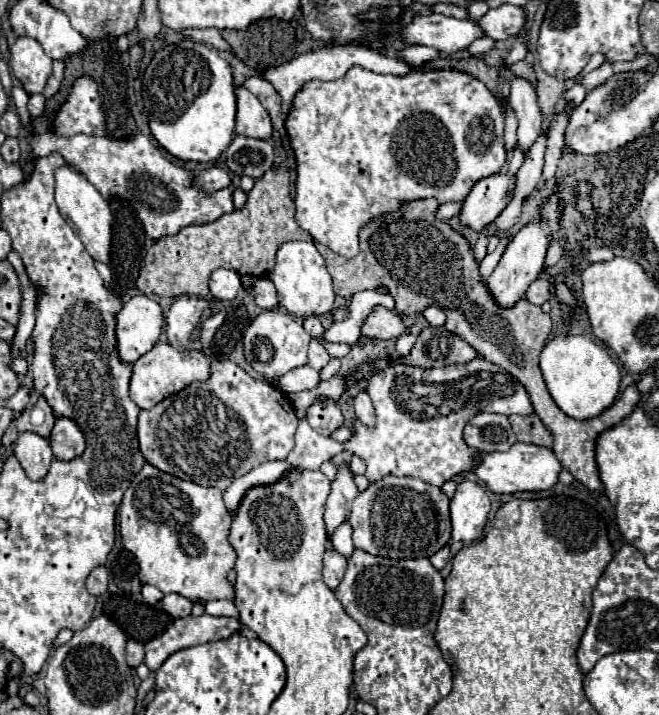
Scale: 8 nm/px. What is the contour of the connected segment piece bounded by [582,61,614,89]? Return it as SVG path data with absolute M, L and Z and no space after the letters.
M604 61L598 69L594 69L594 71L590 71L590 73L586 73L586 77L584 77L584 87L586 89L594 89L596 85L602 85L610 75L612 75L614 71L612 71L612 65L608 63L608 61Z

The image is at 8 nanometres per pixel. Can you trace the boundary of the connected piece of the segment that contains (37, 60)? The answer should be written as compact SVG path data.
M18 37L10 47L10 67L22 87L32 95L44 91L46 79L52 71L52 59L36 39Z

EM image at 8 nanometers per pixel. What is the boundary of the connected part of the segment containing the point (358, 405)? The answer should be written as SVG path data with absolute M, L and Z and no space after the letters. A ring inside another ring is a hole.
M360 391L358 397L354 397L354 409L356 409L356 417L362 425L372 427L376 423L376 413L374 413L374 405L368 397L366 391Z

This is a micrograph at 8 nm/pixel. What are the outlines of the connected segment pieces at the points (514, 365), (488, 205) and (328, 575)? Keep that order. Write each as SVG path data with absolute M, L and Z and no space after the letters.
M436 199L412 201L402 205L402 211L370 221L362 229L362 249L352 259L340 257L330 249L318 249L326 259L326 267L334 283L334 293L350 299L358 291L386 285L396 301L398 313L418 315L432 305L440 307L448 317L444 327L450 333L468 341L468 345L472 345L478 355L482 355L490 363L504 367L526 387L534 411L554 433L552 451L556 459L588 489L602 491L604 487L598 477L594 459L596 437L598 433L614 427L632 413L632 409L640 401L636 383L628 385L624 393L608 409L604 409L604 413L600 413L600 417L576 421L560 411L560 407L550 397L538 367L538 355L552 331L550 317L542 313L538 305L532 305L526 299L520 299L512 309L498 307L492 301L486 285L480 283L478 263L472 257L470 243L462 235L458 235L446 221L438 221L434 217L436 207Z
M496 173L478 181L462 201L462 209L458 213L460 223L474 231L482 231L508 205L512 189L514 177L508 177L506 173Z
M328 549L324 553L324 571L322 571L324 583L330 589L336 589L344 577L344 571L346 571L346 559L340 553L336 553L334 549Z

